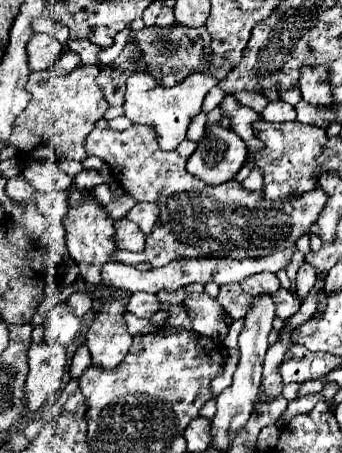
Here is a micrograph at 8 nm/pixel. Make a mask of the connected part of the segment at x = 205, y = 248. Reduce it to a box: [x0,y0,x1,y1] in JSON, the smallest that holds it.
[84,125,326,267]

